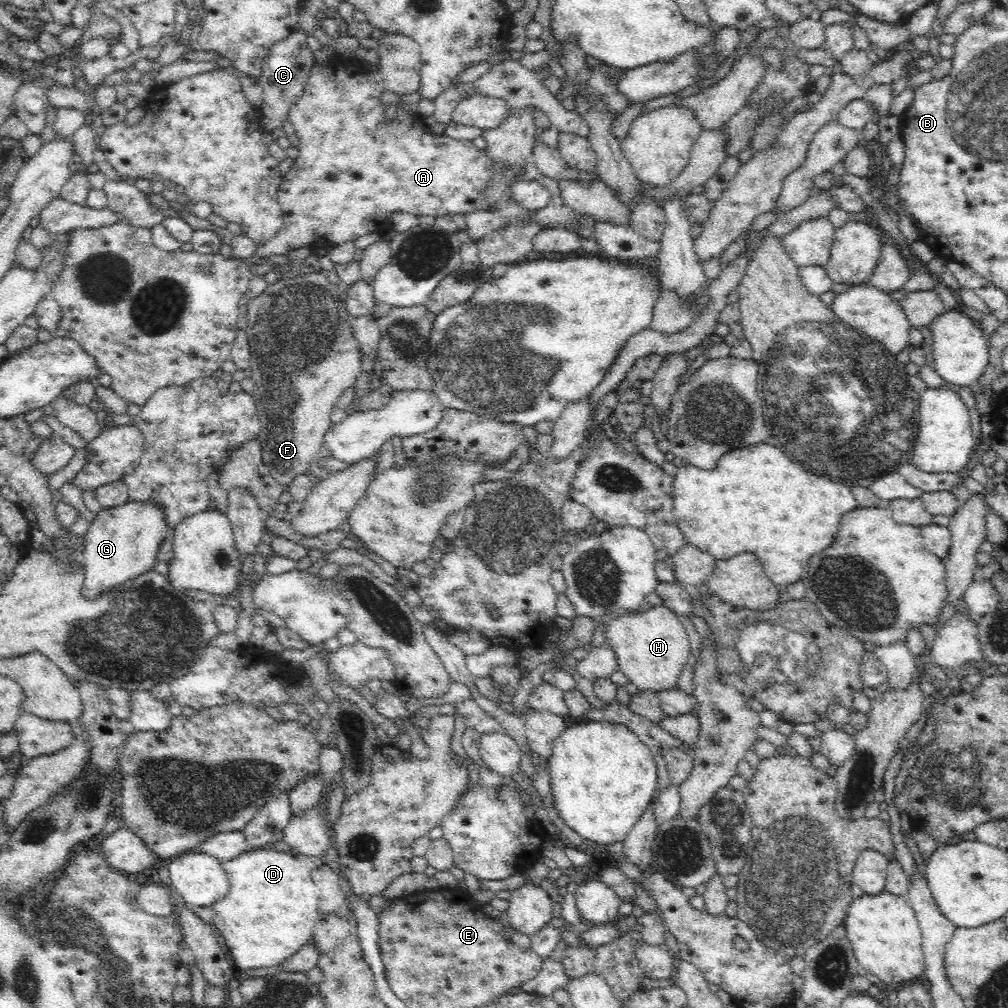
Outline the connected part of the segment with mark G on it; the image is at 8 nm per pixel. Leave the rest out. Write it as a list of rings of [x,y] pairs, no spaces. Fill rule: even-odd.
[[[129,500],[126,504],[104,508],[96,513],[88,532],[83,534],[80,554],[84,577],[81,594],[84,599],[98,600],[114,586],[120,586],[150,571],[157,561],[158,542],[162,542],[167,530],[165,515],[156,505],[150,503],[146,505]]]

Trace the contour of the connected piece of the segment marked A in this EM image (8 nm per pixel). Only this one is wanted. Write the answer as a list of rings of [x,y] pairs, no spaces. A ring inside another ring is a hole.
[[[392,34],[386,36],[381,41],[381,46],[377,52],[381,63],[378,64],[376,71],[370,71],[362,69],[358,65],[358,61],[352,59],[344,61],[342,57],[335,56],[328,64],[317,66],[313,69],[306,82],[304,82],[304,88],[302,90],[302,96],[300,99],[290,108],[287,121],[293,126],[295,130],[295,136],[300,141],[299,147],[293,154],[293,163],[289,167],[289,171],[283,176],[282,182],[278,187],[277,201],[280,205],[282,214],[282,226],[278,229],[278,232],[274,234],[274,238],[271,238],[266,244],[260,246],[256,250],[256,256],[258,257],[274,257],[286,255],[290,250],[296,250],[314,244],[314,240],[330,240],[332,244],[342,244],[348,242],[348,240],[355,241],[356,238],[372,232],[372,222],[384,222],[392,212],[407,212],[412,216],[417,214],[423,214],[426,216],[448,216],[448,214],[464,214],[464,212],[470,212],[474,210],[482,210],[482,188],[486,187],[486,184],[496,176],[498,170],[498,163],[492,163],[486,153],[482,149],[478,149],[472,141],[469,140],[456,140],[445,136],[437,129],[431,127],[431,125],[425,121],[420,120],[412,112],[406,112],[402,109],[403,104],[396,104],[396,106],[381,106],[380,94],[382,92],[394,92],[394,94],[410,94],[411,92],[418,91],[420,86],[420,68],[421,68],[421,51],[418,44],[400,34]]]

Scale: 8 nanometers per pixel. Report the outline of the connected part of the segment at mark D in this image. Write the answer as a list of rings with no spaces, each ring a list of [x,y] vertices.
[[[274,848],[247,850],[228,862],[221,863],[229,882],[229,891],[212,906],[212,925],[226,941],[238,973],[248,969],[282,965],[298,950],[310,944],[311,935],[320,916],[319,890],[311,877],[311,869],[301,858],[290,853],[280,853]]]

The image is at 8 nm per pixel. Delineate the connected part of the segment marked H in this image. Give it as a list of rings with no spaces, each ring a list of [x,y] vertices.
[[[659,605],[642,613],[612,619],[603,631],[604,644],[614,651],[619,671],[636,688],[655,693],[677,688],[678,677],[691,656],[688,634],[678,621],[677,613]]]

